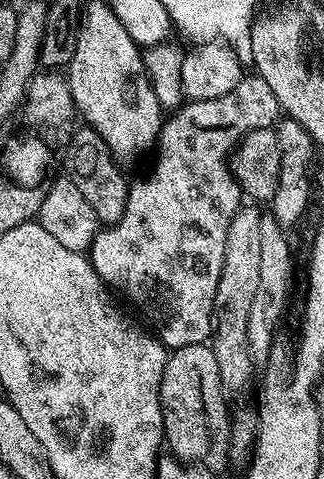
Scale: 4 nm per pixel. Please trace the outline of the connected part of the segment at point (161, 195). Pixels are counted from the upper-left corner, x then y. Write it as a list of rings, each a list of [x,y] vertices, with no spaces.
[[[256,73],[246,74],[239,85],[235,85],[231,93],[223,93],[223,97],[186,102],[161,124],[161,134],[155,144],[157,160],[153,163],[153,175],[147,176],[142,183],[130,182],[123,217],[119,217],[117,223],[102,226],[88,249],[87,258],[95,273],[99,273],[106,287],[118,296],[126,295],[145,314],[144,322],[166,349],[178,351],[187,345],[205,343],[212,336],[215,289],[219,289],[223,273],[227,231],[243,206],[242,189],[232,174],[213,175],[213,163],[205,159],[205,131],[237,141],[253,131],[273,127],[281,114],[275,93]]]

